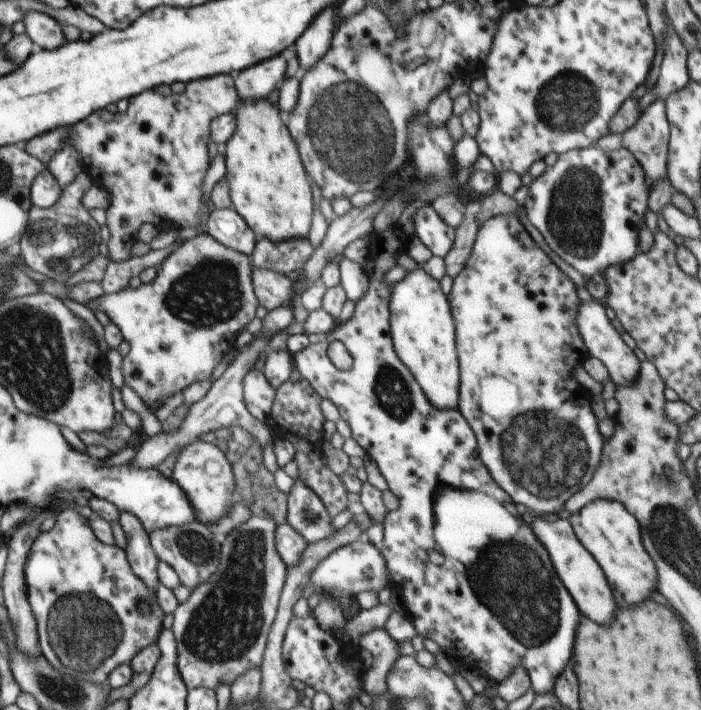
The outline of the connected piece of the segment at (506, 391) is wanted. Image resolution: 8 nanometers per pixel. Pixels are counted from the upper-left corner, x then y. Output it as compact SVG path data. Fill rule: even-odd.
M496 216L490 218L476 234L472 253L462 272L454 278L452 291L447 296L450 304L452 318L454 318L456 354L458 354L458 368L460 372L460 385L458 394L458 411L468 422L474 434L476 434L480 460L486 464L493 480L504 492L510 494L510 498L516 504L524 504L528 511L540 516L560 517L564 513L564 503L585 488L592 479L600 464L600 456L604 445L604 438L598 428L598 420L592 412L592 394L582 388L580 382L574 378L574 370L584 365L590 357L584 340L580 338L580 332L576 328L576 306L581 300L578 298L574 282L550 260L550 256L536 245L521 220L516 216ZM546 442L556 442L556 452Z

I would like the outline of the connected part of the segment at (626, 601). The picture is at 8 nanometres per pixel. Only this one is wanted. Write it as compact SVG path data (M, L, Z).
M594 500L583 506L578 512L569 514L568 518L576 538L602 568L608 580L614 602L622 604L620 608L636 606L657 590L656 566L644 549L638 520L620 502L616 500Z

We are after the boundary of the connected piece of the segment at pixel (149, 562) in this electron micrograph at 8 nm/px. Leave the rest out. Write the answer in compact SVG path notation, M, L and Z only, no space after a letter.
M120 511L119 523L126 535L125 552L132 572L146 584L146 588L156 590L160 584L156 572L159 559L152 549L148 532L130 512Z

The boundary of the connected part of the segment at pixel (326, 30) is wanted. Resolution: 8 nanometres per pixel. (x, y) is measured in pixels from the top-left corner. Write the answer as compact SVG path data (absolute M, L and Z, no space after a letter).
M324 8L324 12L320 12L320 16L316 16L316 20L312 20L312 24L296 40L300 73L312 70L330 49L338 24L335 8Z

